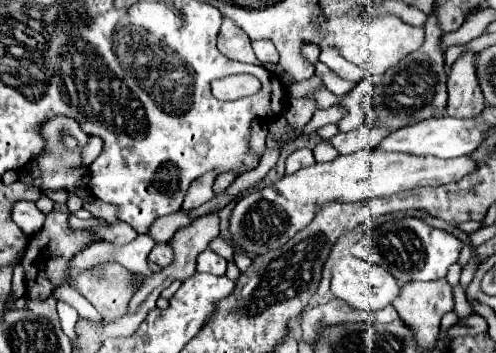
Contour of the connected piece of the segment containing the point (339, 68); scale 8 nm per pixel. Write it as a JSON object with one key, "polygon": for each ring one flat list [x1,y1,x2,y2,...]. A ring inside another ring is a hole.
{"polygon":[[331,46,331,48,327,48,327,50,321,50,319,60,325,62,325,64,327,64,337,76,341,76,343,80,349,80,349,82,355,82,355,84,357,84,357,80,361,80,361,70,359,70,355,64,347,62,347,60,335,50,335,46]]}

